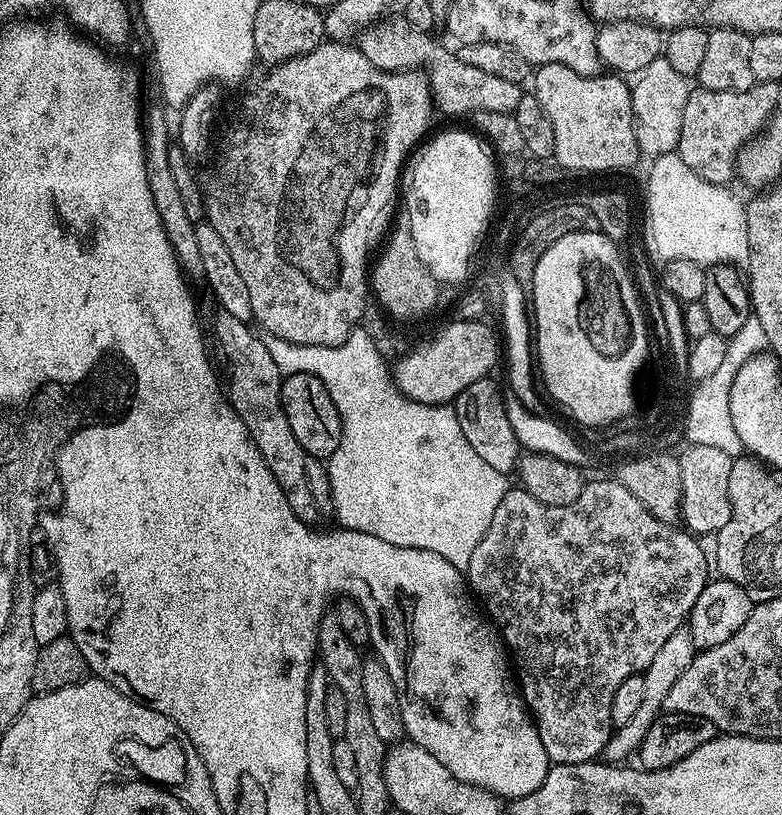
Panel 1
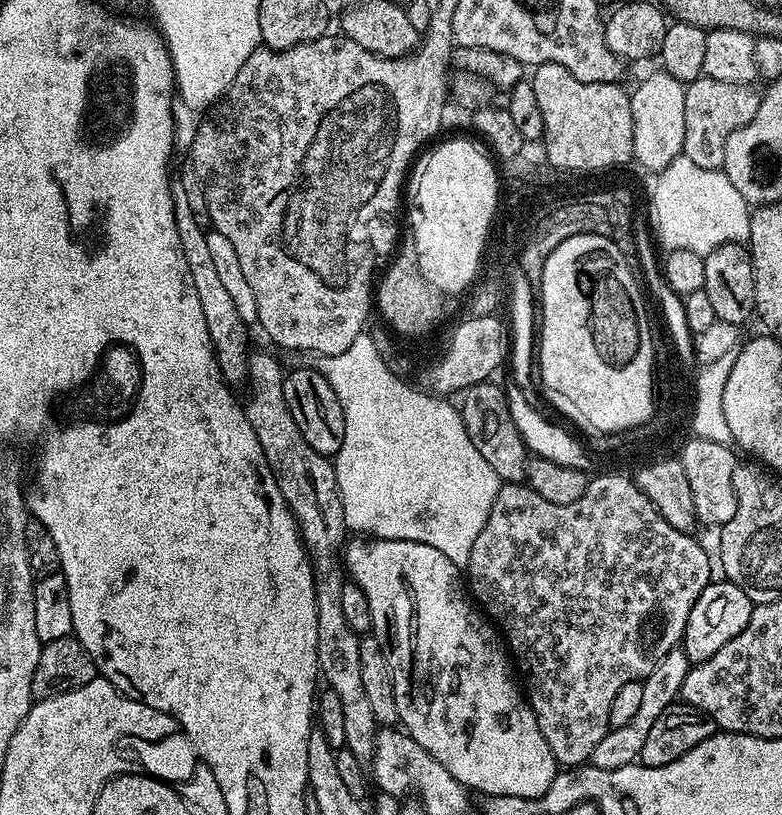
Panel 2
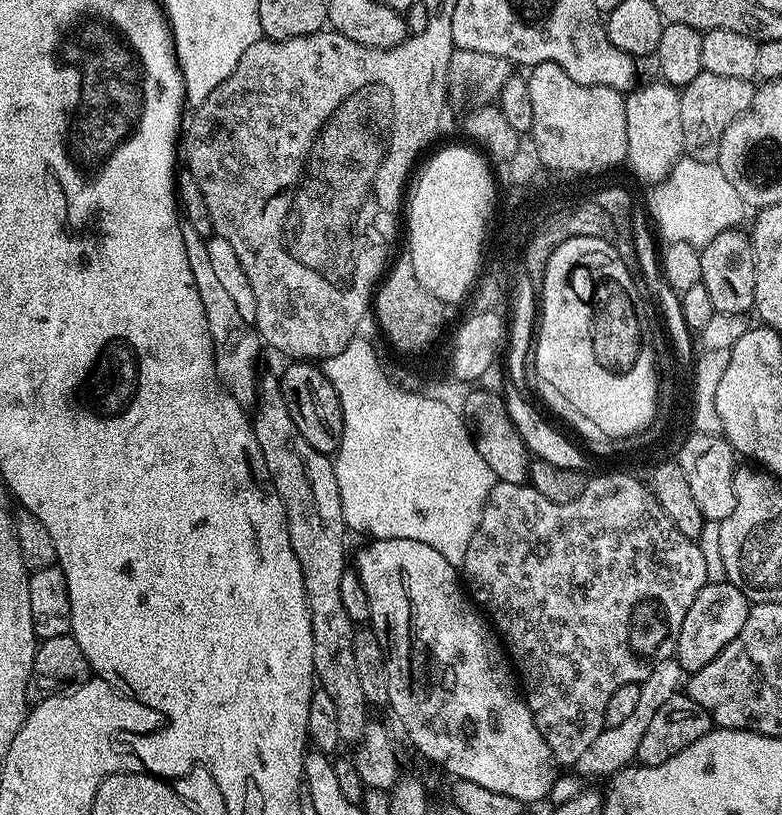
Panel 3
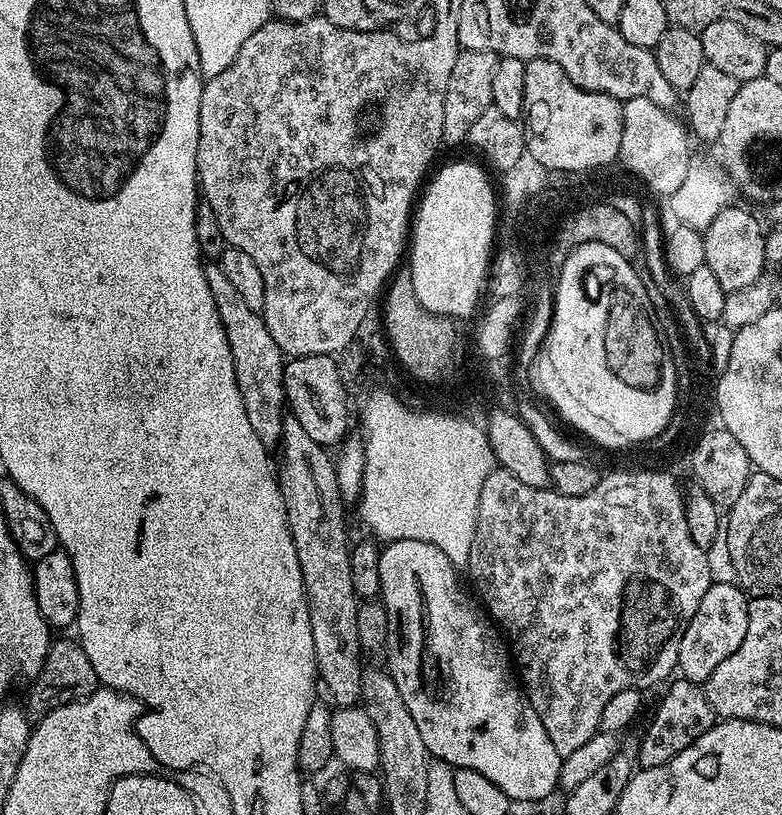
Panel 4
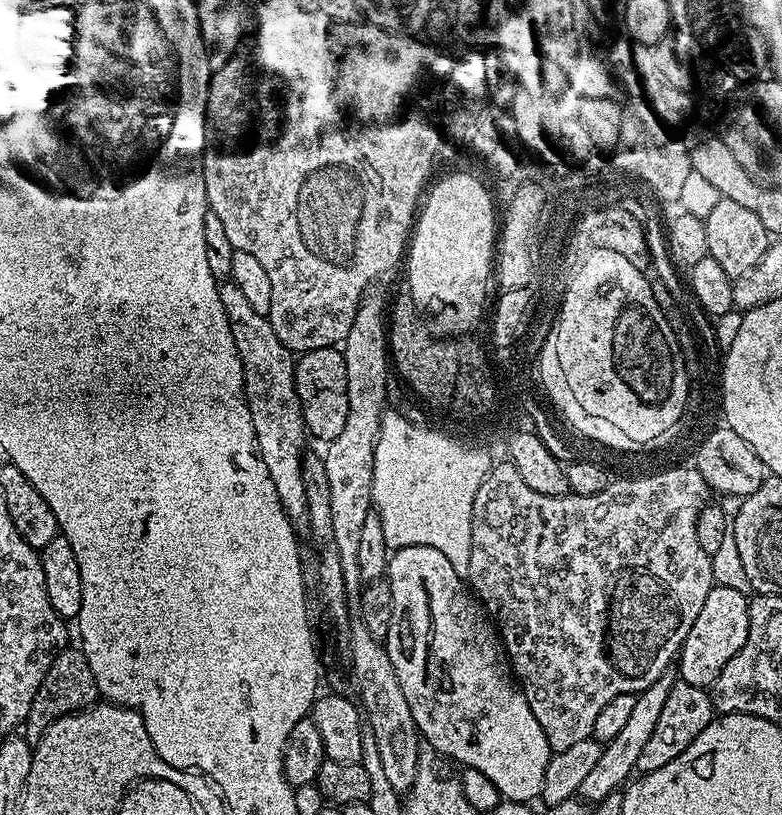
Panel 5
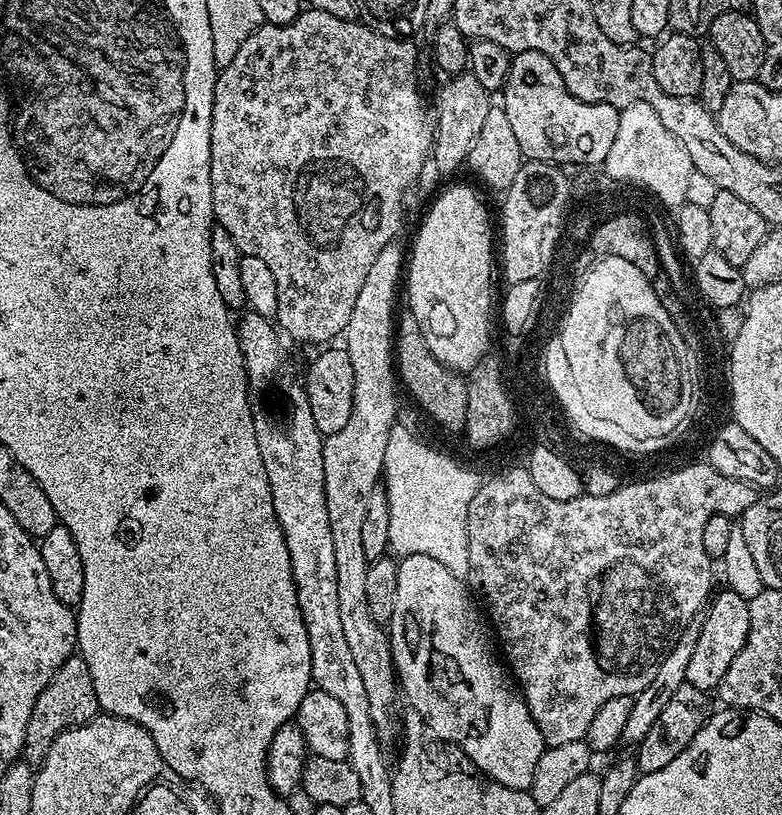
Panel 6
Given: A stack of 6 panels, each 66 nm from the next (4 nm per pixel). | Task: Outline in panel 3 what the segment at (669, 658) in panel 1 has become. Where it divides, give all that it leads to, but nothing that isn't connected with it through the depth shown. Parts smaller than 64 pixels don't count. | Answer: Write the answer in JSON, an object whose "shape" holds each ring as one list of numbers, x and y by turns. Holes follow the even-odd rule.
{"shape":[[675,658,657,666,654,674,650,674,650,678,646,678,640,685,638,707,634,709,634,714,630,714,626,722,622,722,619,726,610,726,601,730,598,738,594,738,594,742,590,742,589,748,582,753,582,758,578,758,578,762,574,765,574,772,580,776,608,776,607,778,615,777,623,772,636,760,638,745,642,742,642,737,646,735,646,729,654,719,654,714,658,714,658,709,671,696,677,695,685,684,686,673]]}

